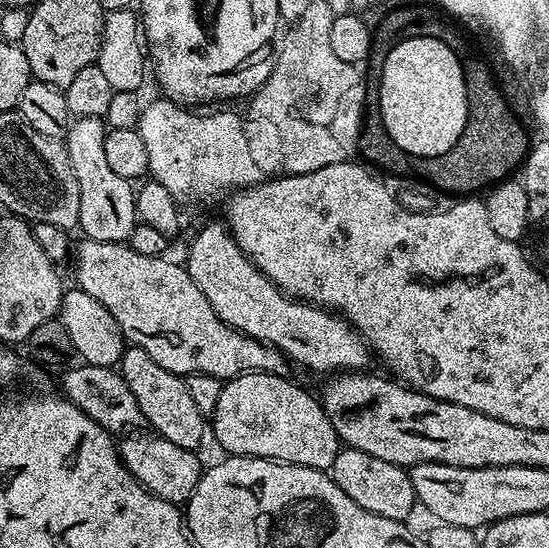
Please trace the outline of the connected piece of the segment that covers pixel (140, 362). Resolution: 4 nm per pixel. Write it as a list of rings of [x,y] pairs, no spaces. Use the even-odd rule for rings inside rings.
[[[136,347],[126,348],[119,362],[119,372],[127,387],[131,387],[131,395],[135,395],[139,411],[143,411],[145,425],[156,436],[175,443],[175,447],[200,450],[201,440],[207,437],[207,419],[191,400],[182,374],[167,371],[167,367],[159,367],[159,363],[155,363],[147,351]]]

